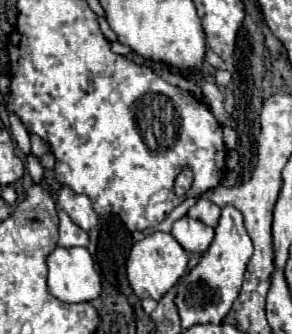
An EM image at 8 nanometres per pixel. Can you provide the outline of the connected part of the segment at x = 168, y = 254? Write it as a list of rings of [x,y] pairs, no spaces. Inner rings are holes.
[[[153,232],[133,244],[129,258],[127,258],[127,278],[129,278],[133,292],[139,298],[161,300],[163,294],[169,292],[179,282],[179,278],[187,272],[187,264],[189,264],[189,254],[171,234]]]

